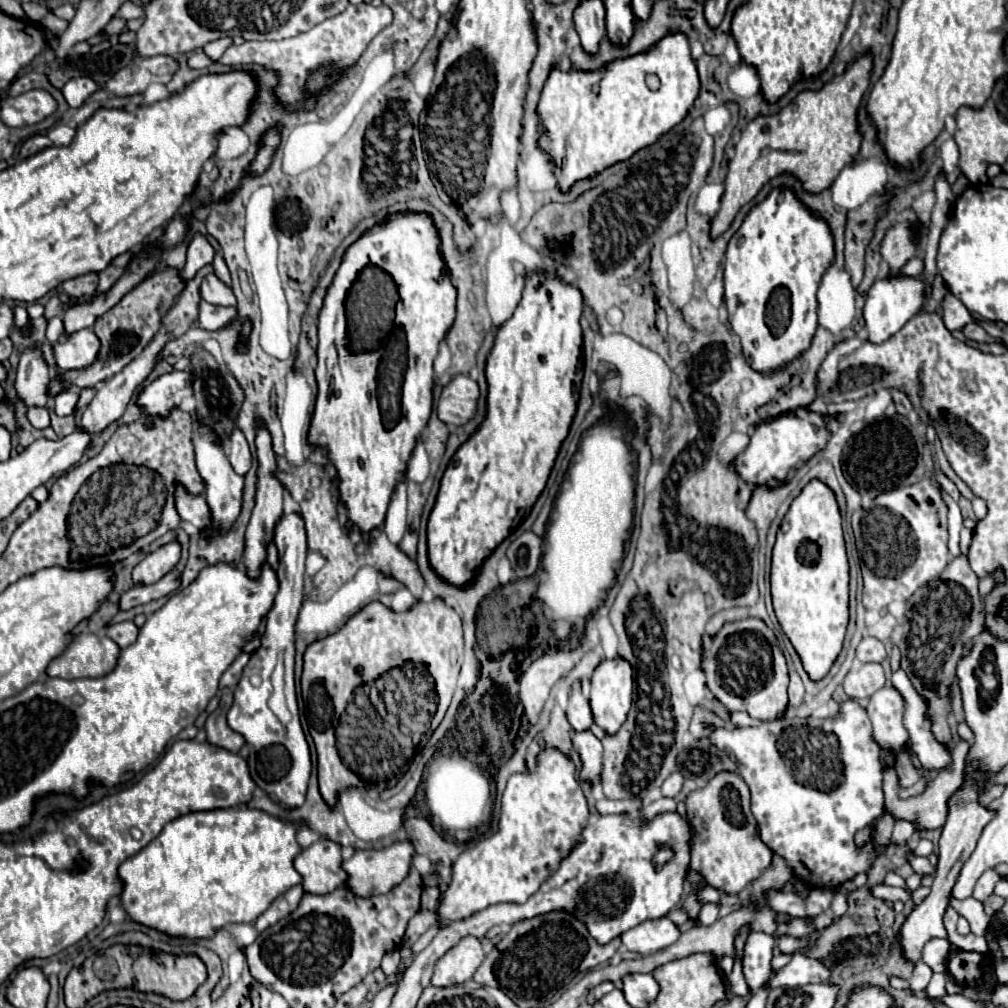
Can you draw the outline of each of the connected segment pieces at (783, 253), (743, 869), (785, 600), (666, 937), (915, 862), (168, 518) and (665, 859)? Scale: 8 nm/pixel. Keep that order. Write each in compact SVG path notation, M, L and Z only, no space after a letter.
M773 189L731 237L723 261L727 319L757 373L771 375L811 347L817 331L817 287L833 261L827 223L805 209L789 189Z
M719 773L703 789L689 793L685 805L693 829L689 867L699 871L711 887L737 895L769 867L773 851L761 837L735 837L735 831L745 831L745 813L751 813L749 787L737 773Z
M817 479L809 481L803 491L793 499L777 531L771 560L771 597L779 625L789 637L797 655L801 657L809 679L821 681L837 661L845 639L845 629L849 621L849 563L845 555L841 515L835 495L825 483Z
M661 917L657 921L645 921L629 931L625 931L621 935L621 941L629 951L649 955L649 953L655 953L655 951L671 945L673 941L677 941L679 935L681 935L679 927L669 917Z
M907 853L907 861L911 863L911 867L915 869L915 873L919 873L919 875L929 875L931 871L933 871L933 867L931 867L931 863L927 861L927 857L919 857L919 855L915 855L915 853Z
M167 497L165 501L165 509L161 511L161 523L165 523L165 527L173 525L173 529L179 525L179 515L177 515L177 509L175 509L175 501L173 497Z
M661 845L661 847L655 851L655 855L653 855L653 865L655 865L655 869L661 871L663 865L667 865L673 857L675 857L675 851L673 851L669 845Z

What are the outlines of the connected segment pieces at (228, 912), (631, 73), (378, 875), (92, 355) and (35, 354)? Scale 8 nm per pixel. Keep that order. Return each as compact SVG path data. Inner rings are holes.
M241 807L241 809L213 809L213 811L199 811L199 813L189 813L183 815L171 823L165 825L165 829L161 831L159 837L155 837L145 849L141 849L137 855L129 857L121 867L119 867L119 881L123 885L121 893L119 893L119 905L123 907L123 911L127 913L127 919L141 923L145 927L157 929L169 937L185 937L185 939L211 939L219 929L223 929L227 923L253 923L281 893L285 893L289 887L297 885L301 881L301 875L293 869L293 859L295 855L301 851L299 843L295 841L295 829L277 821L275 817L267 815L265 811L259 809L249 809L249 807Z
M681 33L673 37L665 37L665 41L659 41L649 53L611 63L607 71L603 73L601 71L589 73L589 71L575 71L575 69L571 71L553 69L543 87L537 115L543 127L539 147L553 161L559 189L567 193L573 187L573 183L581 179L593 179L607 167L619 161L627 161L639 149L657 143L669 129L673 129L687 117L697 95L699 95L699 75L695 71L695 61L691 59L691 53L689 53L689 43L685 41L685 37L681 37ZM649 73L659 77L661 81L659 91L651 91L647 87L645 77Z
M395 843L385 849L369 849L369 851L355 851L349 861L343 861L343 871L347 873L347 889L355 897L373 897L389 893L397 883L401 883L411 867L413 859L413 845L411 843Z
M81 329L73 335L67 335L61 341L53 343L55 361L59 369L71 371L71 369L87 369L91 367L101 351L101 341L91 329Z
M37 347L27 349L21 355L19 371L15 379L17 399L21 399L27 407L49 407L49 385L51 373L45 361L41 361L41 351Z

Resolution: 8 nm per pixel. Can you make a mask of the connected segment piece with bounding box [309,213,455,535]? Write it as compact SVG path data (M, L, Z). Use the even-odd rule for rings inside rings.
M391 215L385 225L377 225L367 231L357 243L353 243L327 291L323 309L319 313L319 349L317 349L317 399L309 427L309 445L319 443L327 449L327 463L335 467L339 501L345 505L349 533L359 527L361 535L369 535L385 521L395 487L403 481L407 463L417 445L419 435L427 427L433 403L433 361L439 351L439 343L447 337L455 319L455 287L451 285L445 263L437 251L439 235L433 221L427 215ZM377 265L387 271L397 289L399 303L395 315L395 329L385 339L385 345L377 353L353 355L347 349L347 325L345 325L345 297L351 283L357 279L363 267Z

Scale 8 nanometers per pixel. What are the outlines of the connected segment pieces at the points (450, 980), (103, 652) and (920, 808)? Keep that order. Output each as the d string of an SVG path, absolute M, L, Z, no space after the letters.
M463 937L453 949L449 949L435 965L431 979L433 987L451 987L473 979L477 967L485 959L477 937Z
M79 633L77 639L65 649L61 657L55 657L49 667L49 677L81 679L81 677L103 677L117 663L119 647L105 633Z
M959 739L951 751L953 755L953 765L949 771L941 771L931 785L927 787L927 791L919 797L909 797L909 799L901 799L897 789L895 789L895 773L889 769L893 769L891 765L885 765L883 769L883 791L885 791L885 813L889 813L893 819L905 819L909 823L913 823L915 831L925 831L925 829L939 829L945 825L945 809L947 809L947 799L949 795L961 787L963 783L963 767L965 767L965 757L969 751L969 743L965 739Z

